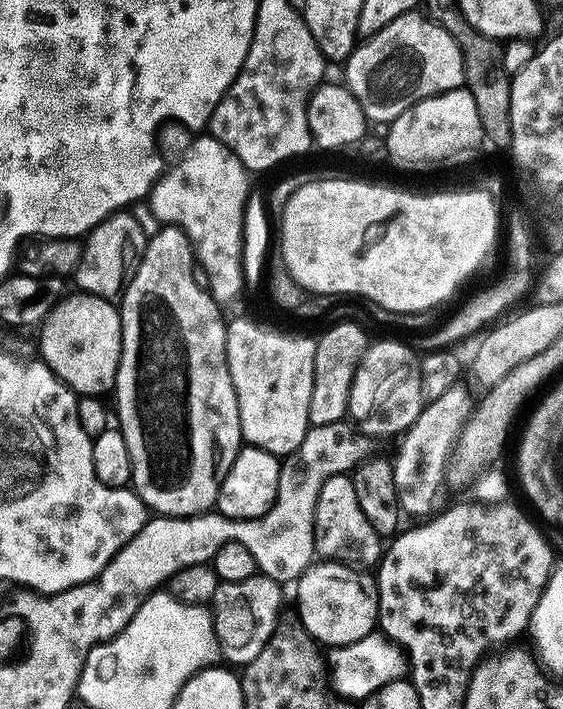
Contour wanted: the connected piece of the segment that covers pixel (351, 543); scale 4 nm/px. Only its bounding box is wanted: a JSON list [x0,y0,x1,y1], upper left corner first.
[314,474,382,564]

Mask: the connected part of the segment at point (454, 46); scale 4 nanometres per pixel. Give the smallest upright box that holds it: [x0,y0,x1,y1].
[343,10,465,126]

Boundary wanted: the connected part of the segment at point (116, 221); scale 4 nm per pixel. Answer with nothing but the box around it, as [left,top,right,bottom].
[74,210,149,301]

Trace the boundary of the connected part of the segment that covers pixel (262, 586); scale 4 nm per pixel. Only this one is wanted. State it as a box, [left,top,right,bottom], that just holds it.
[210,572,282,666]

